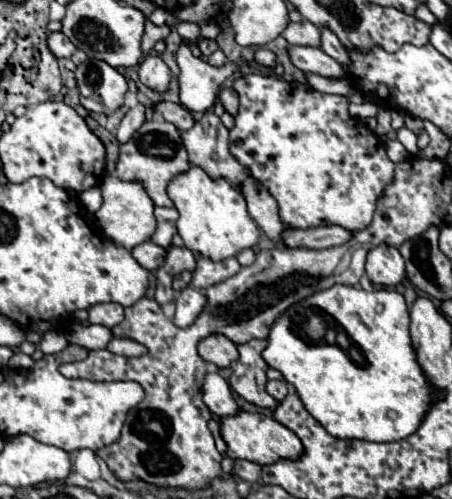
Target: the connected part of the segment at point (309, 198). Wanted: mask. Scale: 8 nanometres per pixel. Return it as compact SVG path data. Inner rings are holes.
M255 73L237 77L233 89L239 95L239 113L235 127L229 131L231 153L249 167L257 181L267 185L279 203L281 221L295 229L321 225L341 225L351 231L365 229L375 213L375 197L379 197L387 181L391 181L395 165L385 153L385 143L361 119L349 113L347 97L321 93L307 83L289 83Z

